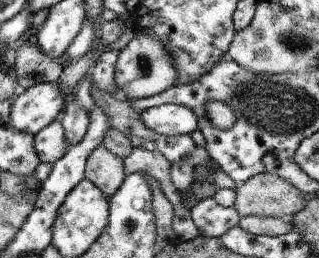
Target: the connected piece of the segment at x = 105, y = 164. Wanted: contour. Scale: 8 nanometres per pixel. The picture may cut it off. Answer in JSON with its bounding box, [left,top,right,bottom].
[84,144,125,199]

